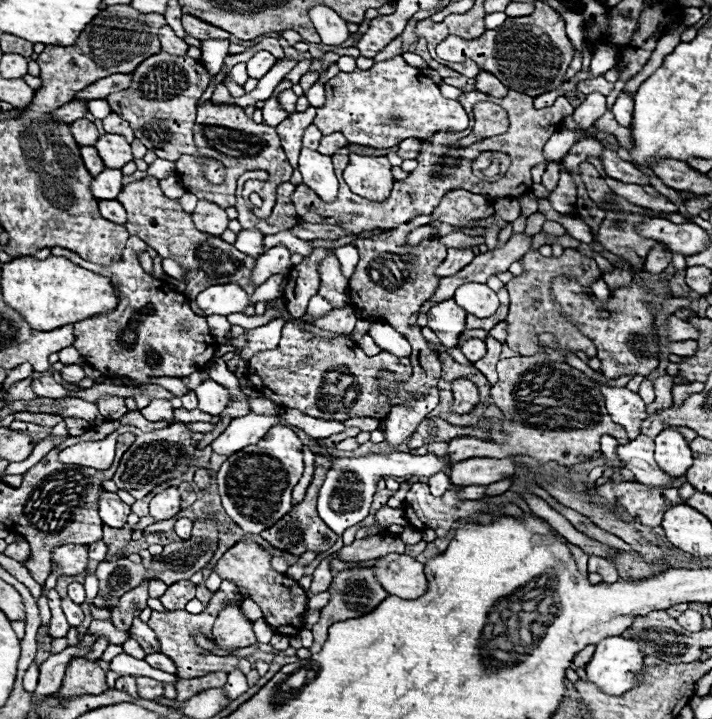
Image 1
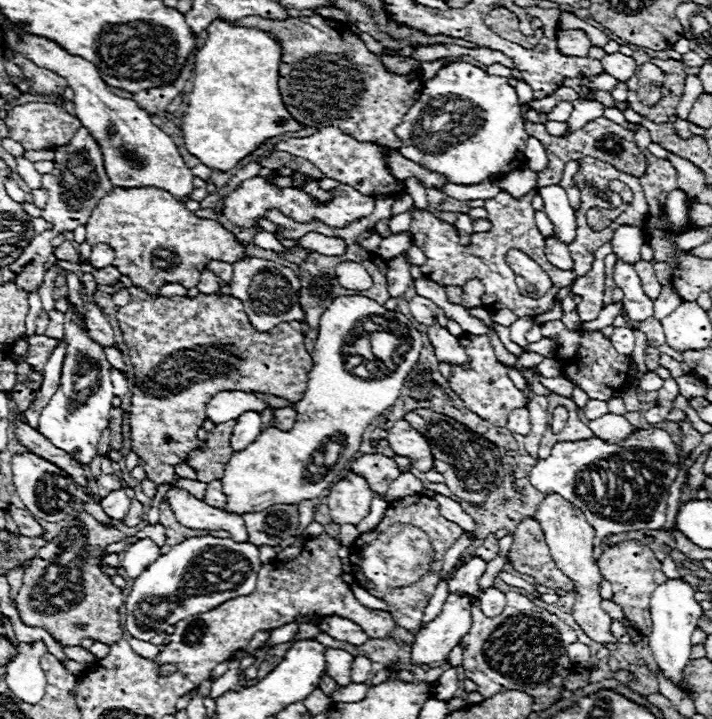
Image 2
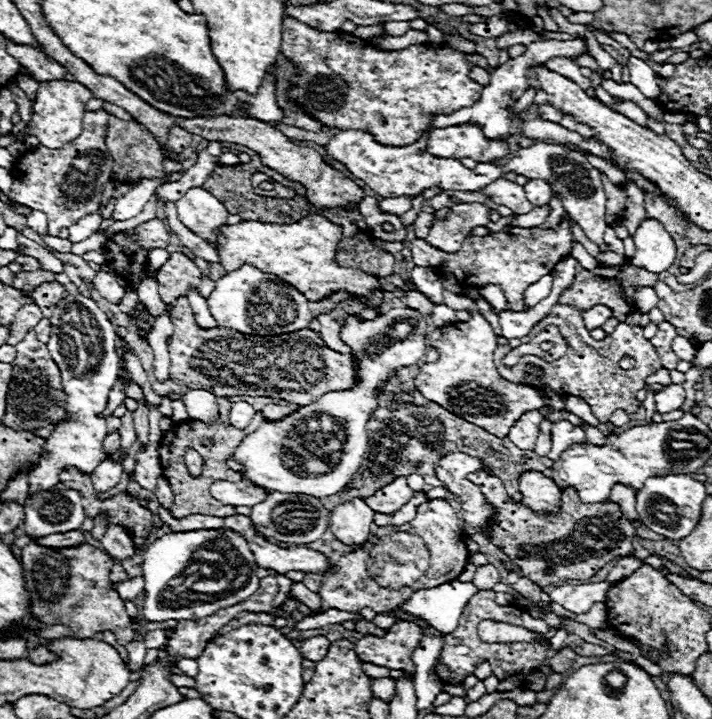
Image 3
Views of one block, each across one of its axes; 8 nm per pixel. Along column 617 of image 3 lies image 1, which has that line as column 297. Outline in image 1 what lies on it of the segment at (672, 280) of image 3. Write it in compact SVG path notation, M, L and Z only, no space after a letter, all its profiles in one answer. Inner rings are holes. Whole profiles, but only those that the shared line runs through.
M316 248L310 256L302 260L302 264L290 270L288 274L290 280L284 288L284 298L286 298L286 308L294 318L300 318L302 312L306 312L308 300L318 292L320 288L318 266L328 254L330 254L328 248Z

